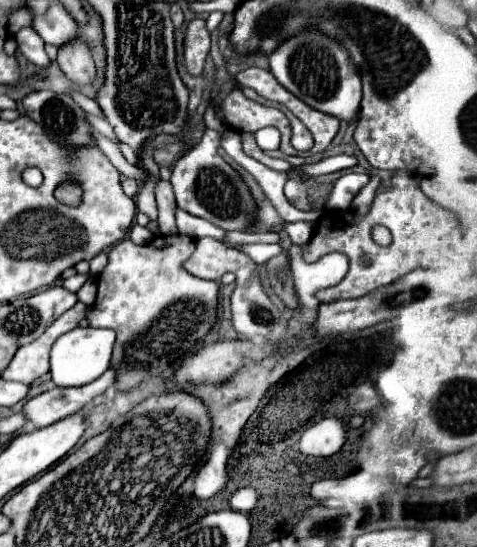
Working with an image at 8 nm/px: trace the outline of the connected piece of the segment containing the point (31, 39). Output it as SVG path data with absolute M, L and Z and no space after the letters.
M22 27L18 33L16 33L16 41L18 41L18 49L22 51L22 55L38 65L38 67L48 67L50 65L50 59L44 51L44 41L36 35L36 31L32 31L30 27Z

